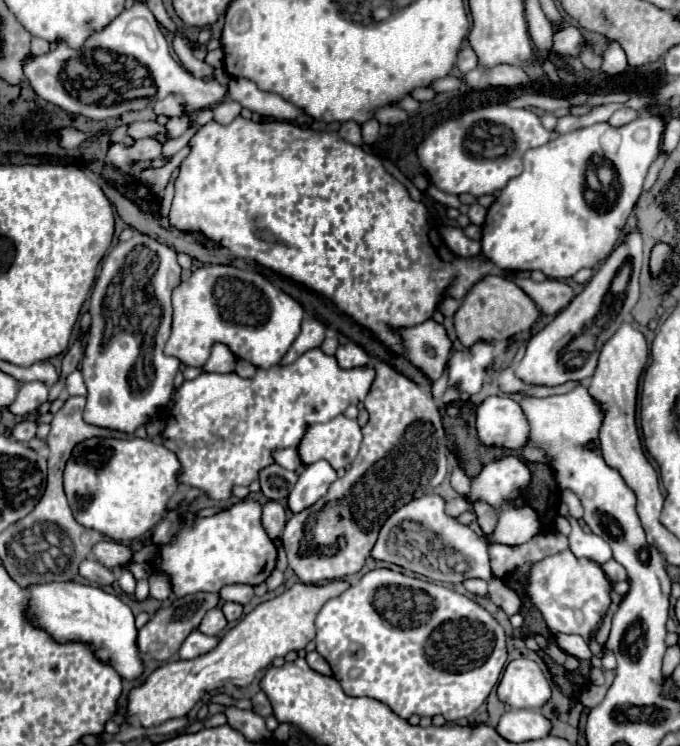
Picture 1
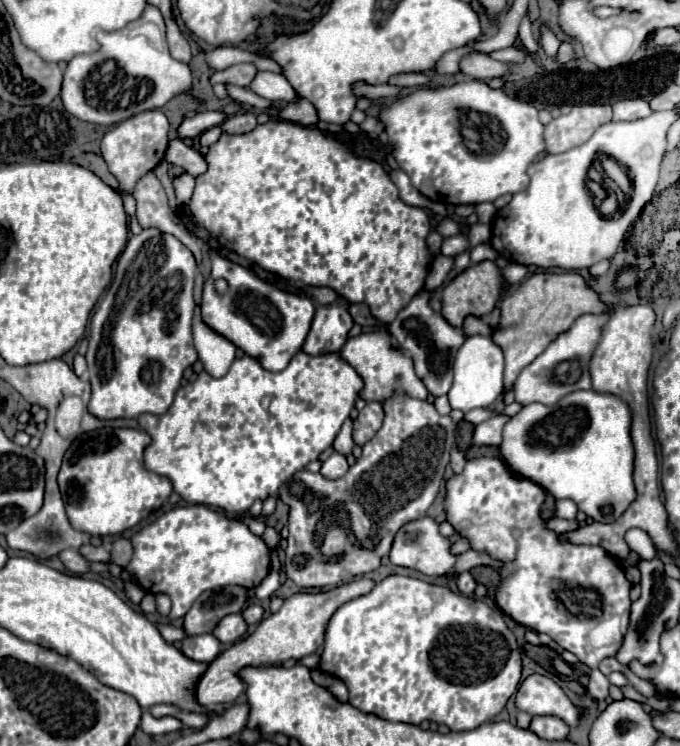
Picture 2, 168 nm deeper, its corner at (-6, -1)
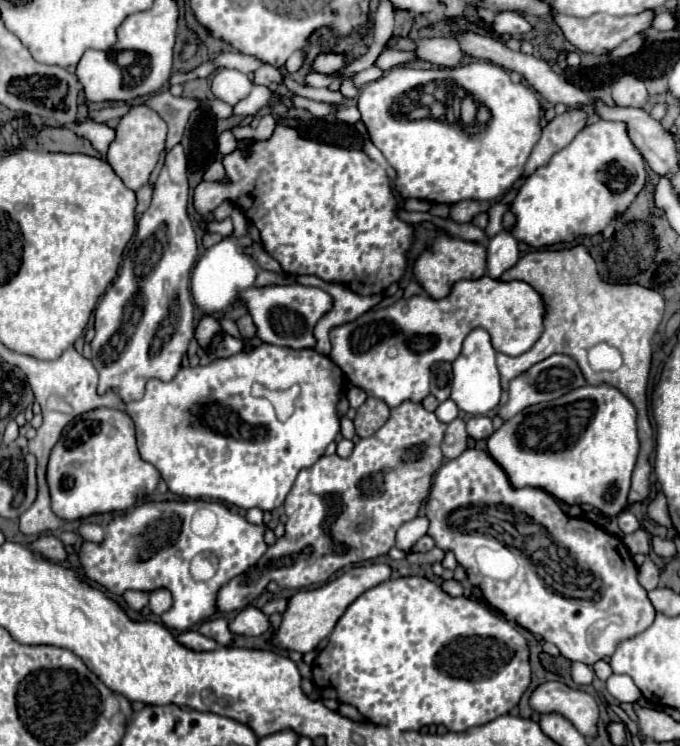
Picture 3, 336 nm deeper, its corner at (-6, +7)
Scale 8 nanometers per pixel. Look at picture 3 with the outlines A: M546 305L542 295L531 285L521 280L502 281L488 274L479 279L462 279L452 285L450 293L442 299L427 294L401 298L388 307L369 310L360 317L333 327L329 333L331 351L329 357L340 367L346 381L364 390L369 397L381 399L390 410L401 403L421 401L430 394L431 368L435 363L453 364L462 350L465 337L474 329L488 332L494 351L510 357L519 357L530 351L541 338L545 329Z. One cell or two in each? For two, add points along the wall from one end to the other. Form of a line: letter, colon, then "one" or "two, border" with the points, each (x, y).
A: one

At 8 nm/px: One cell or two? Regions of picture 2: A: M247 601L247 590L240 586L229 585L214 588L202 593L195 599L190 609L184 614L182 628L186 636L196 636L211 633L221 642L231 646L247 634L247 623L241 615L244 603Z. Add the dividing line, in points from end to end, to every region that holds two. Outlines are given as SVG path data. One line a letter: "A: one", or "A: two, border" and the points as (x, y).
A: two, border (240, 612), (226, 614), (213, 627), (211, 632)

